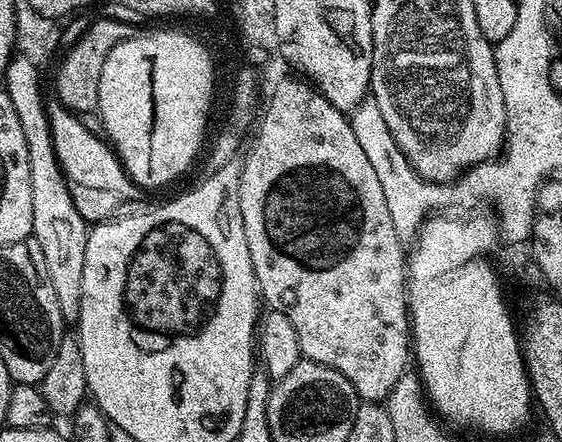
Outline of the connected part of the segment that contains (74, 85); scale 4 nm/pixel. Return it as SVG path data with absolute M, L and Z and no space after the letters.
M102 16L94 20L78 36L78 41L66 52L62 65L58 68L58 77L54 80L54 88L58 91L57 103L69 108L75 114L93 113L98 107L100 98L100 73L104 71L104 62L112 50L120 42L132 38L136 34L126 20L113 20L110 16Z

